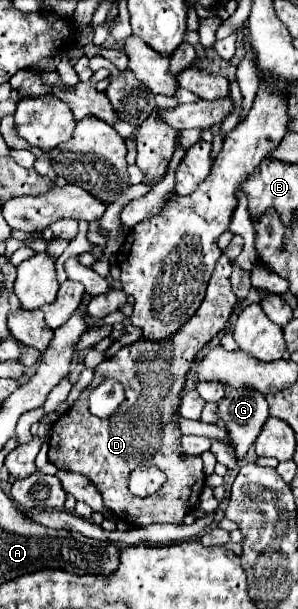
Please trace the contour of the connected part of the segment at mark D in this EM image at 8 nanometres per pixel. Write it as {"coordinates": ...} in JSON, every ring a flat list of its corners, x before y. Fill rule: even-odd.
{"coordinates":[[221,254,197,314,171,340,137,340,135,344,121,348,111,360,101,362,95,368,95,376,89,388,83,390,75,406,53,424,53,436,49,440,49,462,53,462,57,468,85,474,101,492,105,506,131,526,143,528,155,522,181,524,183,516,199,502,201,488,205,486,203,462,199,456,181,452,177,412,185,376,191,364,195,362,201,348,225,328,225,322,237,304,229,280,231,270,233,268,227,254],[105,378,113,378,123,384,125,402,111,416,97,418,89,412,89,392],[147,460,153,460,153,464,165,472,167,480,155,494,139,498,129,492,129,474,137,464]]}

